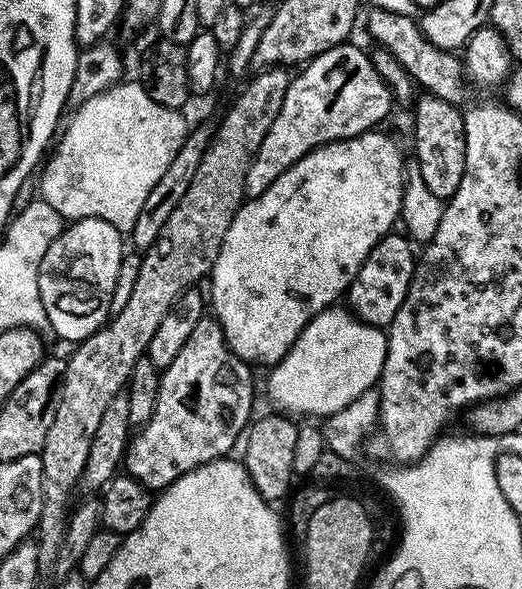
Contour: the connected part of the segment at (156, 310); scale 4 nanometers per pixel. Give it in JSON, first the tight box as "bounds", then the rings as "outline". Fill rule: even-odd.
{"bounds":[37,67,292,571],"outline":[[[283,67],[260,69],[254,76],[255,78],[240,91],[239,98],[228,107],[219,129],[217,125],[214,130],[205,155],[197,166],[197,175],[193,175],[193,183],[189,183],[189,191],[185,191],[181,203],[173,207],[173,215],[169,215],[165,227],[161,227],[161,235],[157,235],[157,239],[142,254],[141,271],[137,271],[137,283],[133,283],[133,291],[125,302],[125,307],[121,307],[121,311],[114,314],[93,335],[78,342],[72,348],[75,350],[72,351],[71,357],[66,358],[67,366],[63,376],[63,386],[59,388],[57,411],[53,415],[53,424],[49,426],[49,435],[45,435],[43,450],[38,453],[41,459],[41,495],[43,496],[43,506],[37,526],[40,570],[47,571],[54,566],[57,551],[65,539],[67,518],[73,505],[71,496],[74,495],[75,488],[77,490],[80,488],[85,471],[85,459],[89,457],[89,443],[93,443],[93,434],[97,432],[105,407],[109,407],[110,401],[118,393],[124,392],[129,375],[133,371],[133,363],[137,363],[137,359],[146,354],[149,339],[157,335],[157,323],[165,319],[165,311],[173,307],[175,300],[185,290],[198,286],[200,284],[198,281],[202,277],[204,280],[210,274],[213,263],[221,251],[225,231],[229,231],[229,223],[233,223],[237,211],[243,205],[245,200],[243,188],[249,163],[251,158],[257,155],[257,147],[261,147],[269,127],[273,127],[273,119],[277,119],[277,111],[281,111],[281,103],[285,103],[285,91],[292,78],[292,74]]]}

